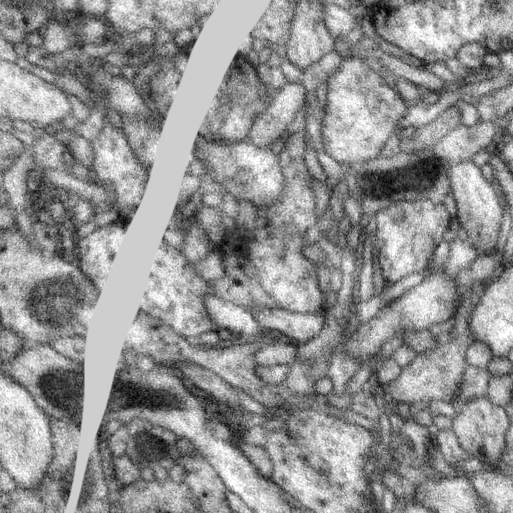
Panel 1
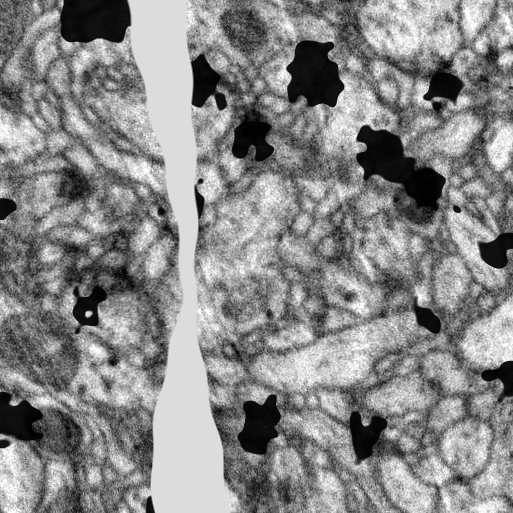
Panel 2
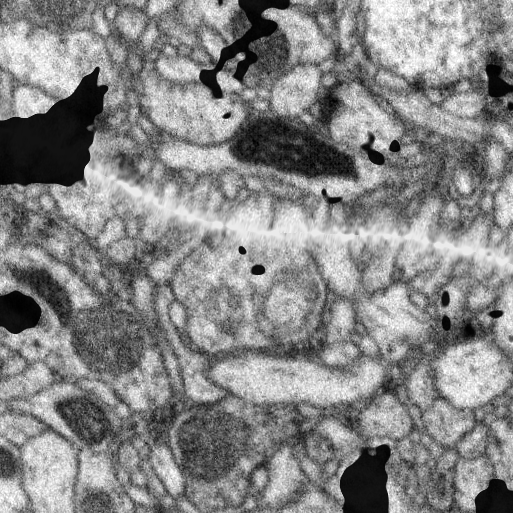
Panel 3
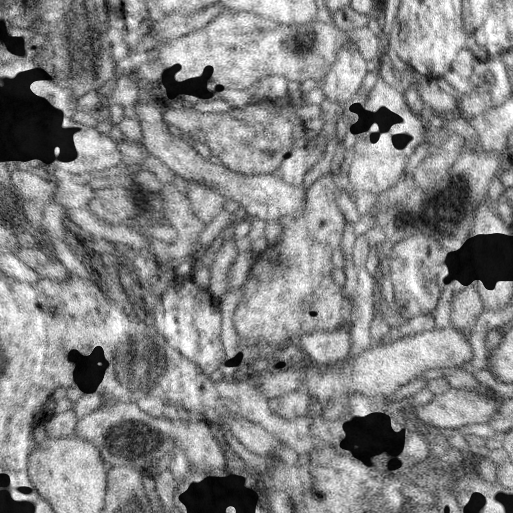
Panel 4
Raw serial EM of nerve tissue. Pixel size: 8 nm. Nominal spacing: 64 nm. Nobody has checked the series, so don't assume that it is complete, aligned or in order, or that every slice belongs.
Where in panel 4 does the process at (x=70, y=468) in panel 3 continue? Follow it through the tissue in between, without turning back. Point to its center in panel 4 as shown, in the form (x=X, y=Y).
(x=69, y=472)

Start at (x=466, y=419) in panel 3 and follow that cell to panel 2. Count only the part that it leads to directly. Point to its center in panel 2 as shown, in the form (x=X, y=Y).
(x=441, y=365)

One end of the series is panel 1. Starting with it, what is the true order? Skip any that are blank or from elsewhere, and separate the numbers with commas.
1, 4, 2, 3

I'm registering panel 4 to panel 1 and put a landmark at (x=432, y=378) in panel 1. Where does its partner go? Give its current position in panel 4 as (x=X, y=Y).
(x=469, y=406)

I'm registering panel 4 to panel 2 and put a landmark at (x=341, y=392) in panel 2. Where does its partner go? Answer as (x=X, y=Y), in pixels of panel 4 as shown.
(x=385, y=407)

